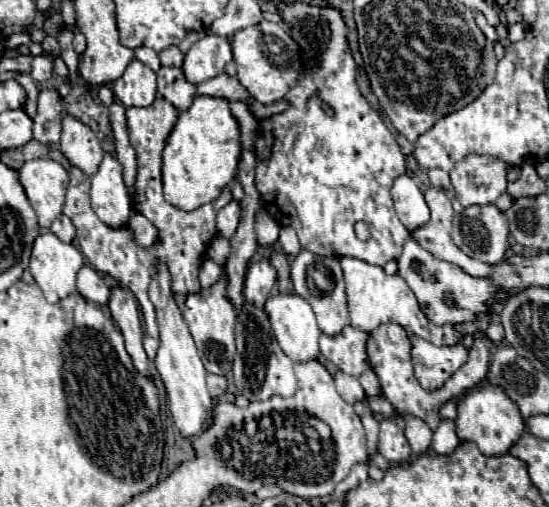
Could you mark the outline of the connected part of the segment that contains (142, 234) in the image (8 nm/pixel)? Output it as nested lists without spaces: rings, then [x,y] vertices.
[[[133,210],[133,214],[131,214],[131,218],[129,218],[129,226],[131,226],[131,230],[135,232],[135,240],[139,242],[139,246],[147,248],[147,246],[151,246],[151,244],[157,240],[157,230],[155,230],[155,226],[153,226],[147,218],[143,218],[141,214],[137,214],[135,210]]]

